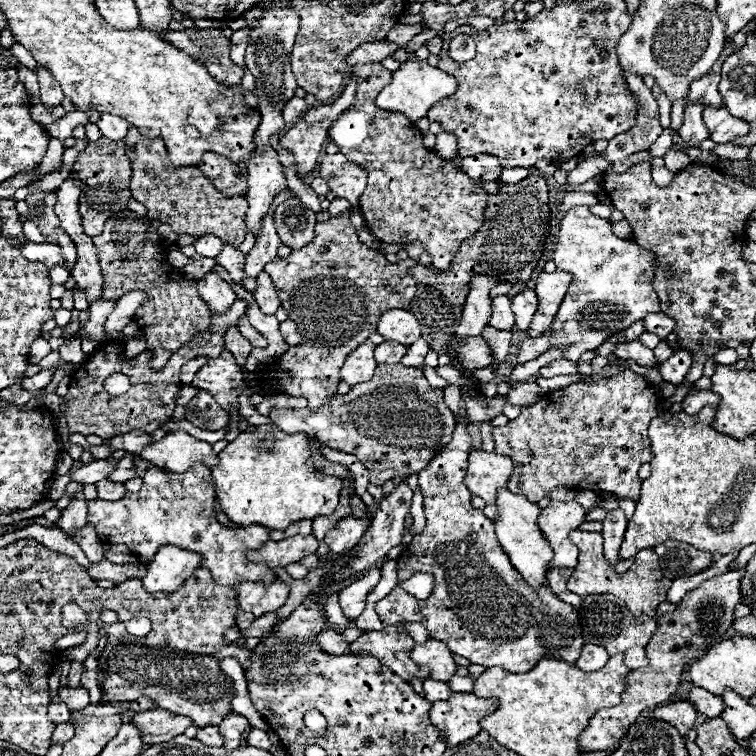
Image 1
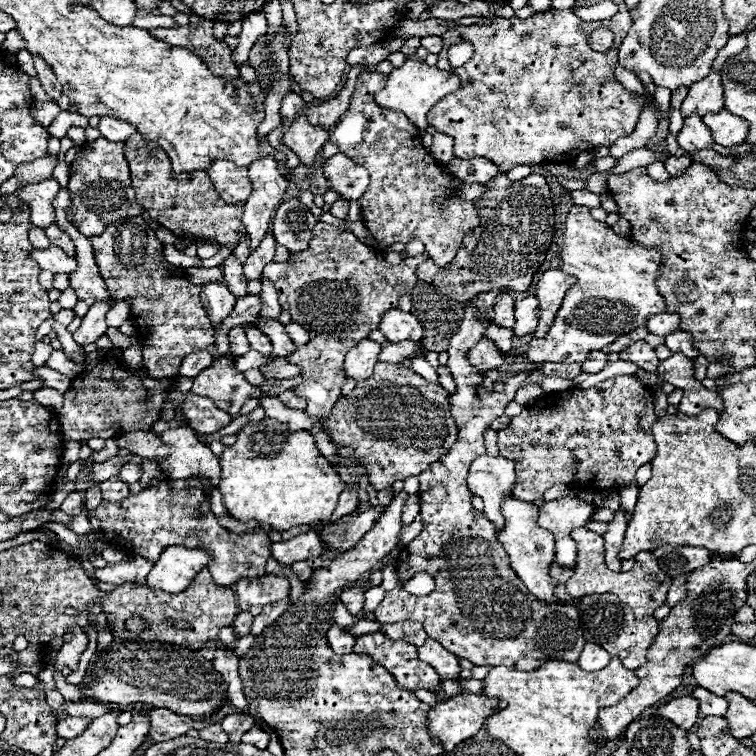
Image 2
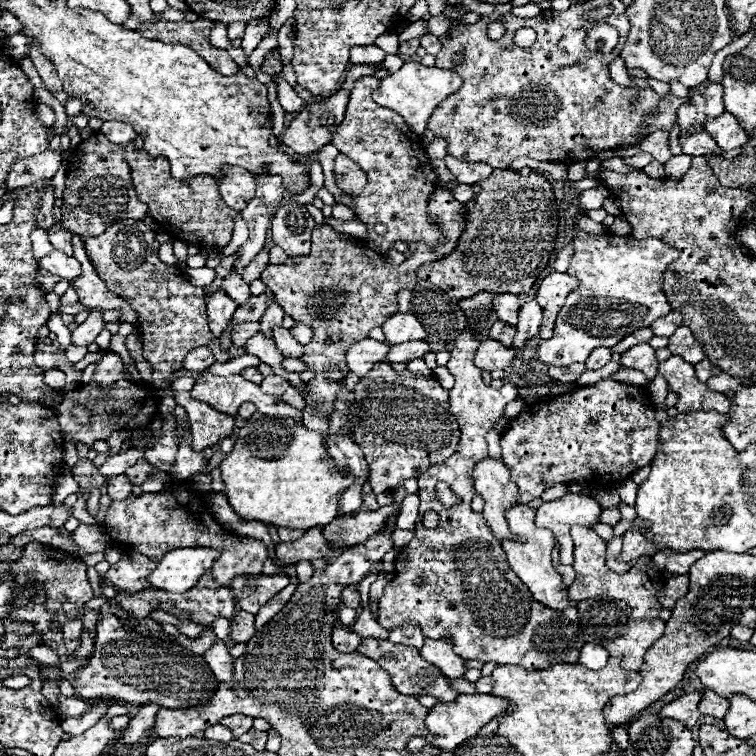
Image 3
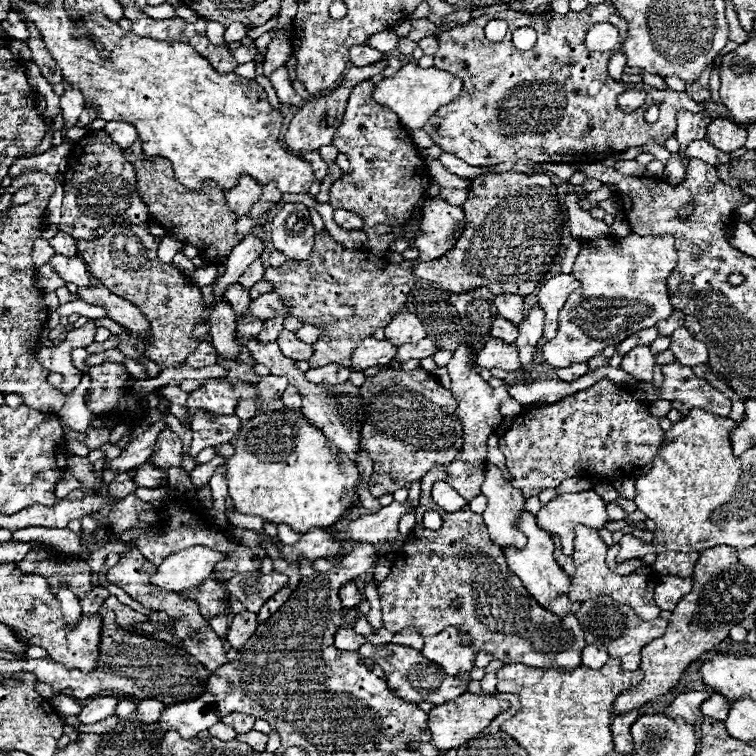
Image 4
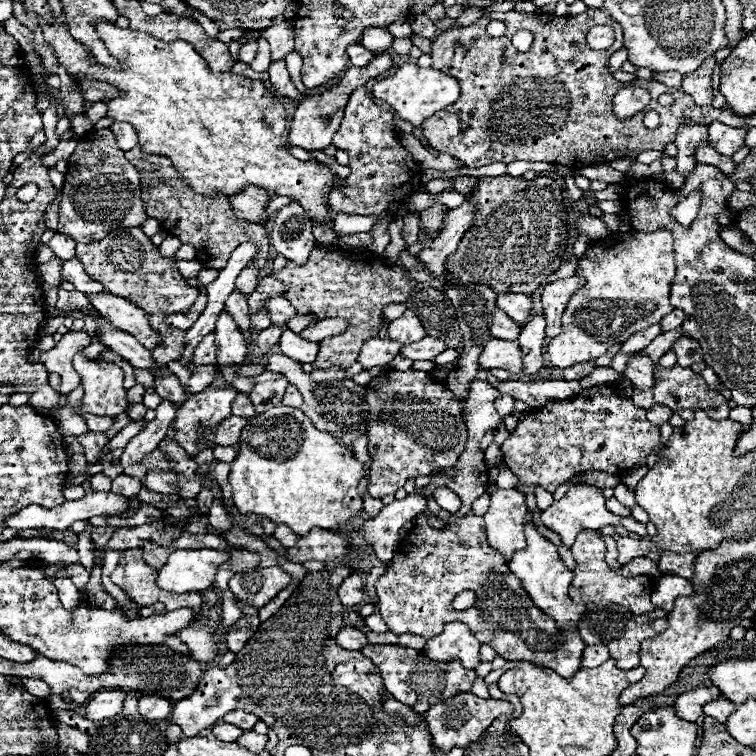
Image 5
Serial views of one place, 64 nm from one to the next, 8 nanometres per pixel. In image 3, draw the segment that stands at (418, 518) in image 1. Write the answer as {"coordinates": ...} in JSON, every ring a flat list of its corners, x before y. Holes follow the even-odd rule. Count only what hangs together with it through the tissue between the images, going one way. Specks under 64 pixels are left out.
{"coordinates":[[400,528,394,530,394,546,396,546,396,548,402,548,402,546,408,544,412,538,414,538,414,528,412,528,412,530,400,530]]}

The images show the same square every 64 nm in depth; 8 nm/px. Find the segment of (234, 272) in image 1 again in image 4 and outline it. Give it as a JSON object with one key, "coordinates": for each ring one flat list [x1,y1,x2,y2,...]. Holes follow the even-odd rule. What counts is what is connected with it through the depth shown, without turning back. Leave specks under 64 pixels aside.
{"coordinates":[[238,282,236,284,230,284,226,290,224,290,224,298,234,306,236,314,244,314,244,310,248,308,248,300,250,300,250,294,244,286,240,286]]}

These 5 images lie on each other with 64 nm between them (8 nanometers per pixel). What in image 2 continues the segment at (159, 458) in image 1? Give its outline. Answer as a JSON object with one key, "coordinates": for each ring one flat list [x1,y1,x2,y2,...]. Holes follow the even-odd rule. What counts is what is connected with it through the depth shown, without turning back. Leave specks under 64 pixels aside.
{"coordinates":[[174,428,162,432,162,440,166,446,172,448,168,458,158,460,158,466,162,472,170,478,188,478,195,475,195,472,202,472,212,480,214,486,218,486,220,466,218,456,212,454,208,444,202,444,192,428]]}

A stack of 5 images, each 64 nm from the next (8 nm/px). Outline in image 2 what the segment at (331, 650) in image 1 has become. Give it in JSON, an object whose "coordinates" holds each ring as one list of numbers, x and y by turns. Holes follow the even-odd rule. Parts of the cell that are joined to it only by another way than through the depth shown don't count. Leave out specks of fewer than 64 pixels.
{"coordinates":[[332,626,332,628,326,632,326,642,328,642,328,646,330,646,336,654,350,654,350,652,352,652,352,644,356,642,356,638,350,636,350,634,346,634,342,628]]}

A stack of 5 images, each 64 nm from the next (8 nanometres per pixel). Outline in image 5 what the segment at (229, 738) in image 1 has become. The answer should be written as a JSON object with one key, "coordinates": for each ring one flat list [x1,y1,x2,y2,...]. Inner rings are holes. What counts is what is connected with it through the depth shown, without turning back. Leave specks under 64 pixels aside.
{"coordinates":[[232,710,222,720,226,724,234,724,234,726,238,726,238,728,242,728,246,732,246,730,252,730,254,728,254,724,258,722,258,716,254,716,250,712,244,712,244,710]]}

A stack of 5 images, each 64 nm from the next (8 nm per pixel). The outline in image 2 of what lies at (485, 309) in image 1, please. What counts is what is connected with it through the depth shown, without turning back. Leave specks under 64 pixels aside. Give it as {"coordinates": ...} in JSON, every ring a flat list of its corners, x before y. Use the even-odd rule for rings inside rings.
{"coordinates":[[466,306,462,324,450,338,450,360,446,366,456,382,456,394,450,396,450,406,458,426,458,440,448,454,418,474,424,528,398,554,396,570,400,584,384,596,374,614,380,624,402,620,420,622,432,640,438,640,444,648,476,666,536,670,540,662,544,664,548,660,576,662,586,644,580,636,576,606,546,604,532,596,516,572,512,572,508,554,496,538,494,524,470,504,472,492,466,486,466,476,472,460,486,454,482,432,490,428,494,418,504,416,506,404,514,400,516,390,530,374,530,370,514,374,510,382,506,382,504,392,488,392,482,386,482,376,468,364,466,352,484,336,486,326,488,320,482,318,482,310],[418,572,428,572,436,580,430,596,418,598,402,590,402,584]]}

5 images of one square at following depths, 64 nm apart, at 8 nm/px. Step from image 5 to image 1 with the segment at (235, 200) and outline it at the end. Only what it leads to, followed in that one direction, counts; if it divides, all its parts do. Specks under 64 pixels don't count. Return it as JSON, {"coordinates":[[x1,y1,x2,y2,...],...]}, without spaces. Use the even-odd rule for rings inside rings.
{"coordinates":[[206,152,202,156,202,162,198,168,208,176,208,180,220,188,222,192,228,192,228,196,246,196,248,184,246,184,246,168,232,164,226,156,220,156,216,152]]}

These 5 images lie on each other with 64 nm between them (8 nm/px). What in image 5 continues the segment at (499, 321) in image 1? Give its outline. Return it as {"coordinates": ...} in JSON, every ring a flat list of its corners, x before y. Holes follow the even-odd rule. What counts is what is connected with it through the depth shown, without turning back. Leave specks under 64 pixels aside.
{"coordinates":[[498,294,496,306,504,310,514,322,522,324,532,310,532,296,530,294]]}

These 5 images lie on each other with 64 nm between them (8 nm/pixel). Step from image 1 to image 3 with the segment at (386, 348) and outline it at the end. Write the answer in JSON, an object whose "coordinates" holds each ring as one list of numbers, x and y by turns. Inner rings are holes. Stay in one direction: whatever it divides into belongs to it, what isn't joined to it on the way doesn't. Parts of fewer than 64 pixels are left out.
{"coordinates":[[410,340,404,344,392,344,384,360,386,362,410,362,414,358,422,358,426,352,430,350,424,340]]}

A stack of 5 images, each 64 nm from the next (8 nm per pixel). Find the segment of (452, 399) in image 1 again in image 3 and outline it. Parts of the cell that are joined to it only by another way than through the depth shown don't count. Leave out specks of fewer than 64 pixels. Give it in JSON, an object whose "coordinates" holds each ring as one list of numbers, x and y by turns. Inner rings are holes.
{"coordinates":[[446,366,434,368,434,378,436,378,444,388,452,388,452,386,454,386,454,378,452,378,452,374,448,372]]}

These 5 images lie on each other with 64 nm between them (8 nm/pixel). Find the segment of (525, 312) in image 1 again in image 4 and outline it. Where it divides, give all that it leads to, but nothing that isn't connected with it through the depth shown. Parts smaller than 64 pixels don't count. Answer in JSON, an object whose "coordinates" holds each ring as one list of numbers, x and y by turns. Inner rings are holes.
{"coordinates":[[536,306,530,308,524,320,518,324,516,346,520,350,520,362,524,366,534,360,536,344,542,340,542,326,544,326,544,312]]}

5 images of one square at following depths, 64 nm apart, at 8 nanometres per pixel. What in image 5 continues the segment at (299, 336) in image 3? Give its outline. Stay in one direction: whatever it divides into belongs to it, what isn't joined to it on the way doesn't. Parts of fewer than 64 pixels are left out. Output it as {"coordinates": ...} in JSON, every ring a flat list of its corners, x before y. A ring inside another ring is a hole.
{"coordinates":[[322,320,322,322,312,324,306,330,302,330,300,336,310,342,320,342,320,340,340,334,340,332,344,332,344,320]]}

